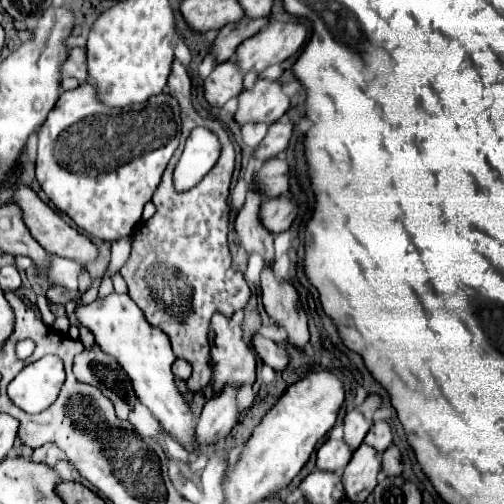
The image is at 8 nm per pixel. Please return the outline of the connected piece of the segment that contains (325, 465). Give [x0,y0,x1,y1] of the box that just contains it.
[316,439,352,473]

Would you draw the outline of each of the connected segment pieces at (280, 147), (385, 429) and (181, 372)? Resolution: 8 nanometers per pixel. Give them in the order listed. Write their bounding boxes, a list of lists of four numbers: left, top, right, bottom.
[[254,123,292,161],[364,421,392,453],[172,359,192,381]]

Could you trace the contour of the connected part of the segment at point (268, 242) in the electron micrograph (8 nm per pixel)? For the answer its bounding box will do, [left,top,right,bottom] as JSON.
[234,185,274,265]

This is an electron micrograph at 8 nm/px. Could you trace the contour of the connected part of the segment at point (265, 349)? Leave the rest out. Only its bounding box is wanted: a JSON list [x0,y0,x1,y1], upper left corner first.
[252,335,288,371]

